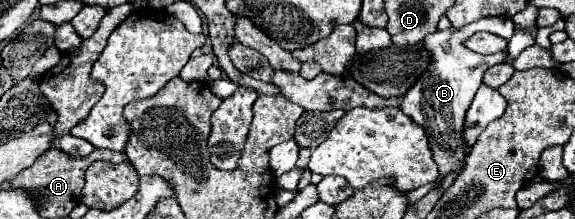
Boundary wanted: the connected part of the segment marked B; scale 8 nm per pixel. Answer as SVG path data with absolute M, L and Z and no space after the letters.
M488 16L475 21L475 23L469 23L461 29L451 27L445 31L435 31L429 37L425 37L425 41L423 41L425 49L431 53L433 61L431 61L427 73L423 73L419 77L419 81L403 97L401 111L405 111L405 115L409 115L415 123L419 123L425 129L425 133L429 137L429 147L433 151L433 161L437 163L441 177L437 177L437 181L433 181L431 185L425 185L425 187L411 191L409 203L415 203L421 197L425 197L435 185L439 185L439 181L443 181L443 177L447 177L447 173L451 173L451 169L463 167L463 161L467 157L467 151L465 151L467 145L461 137L465 113L467 113L467 109L469 109L469 105L471 105L471 101L473 101L473 97L483 81L483 73L489 67L507 61L506 50L495 53L495 55L479 55L479 53L469 51L463 45L463 41L467 37L480 31L487 31L507 40L514 33L514 24L510 18Z

